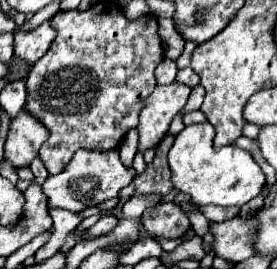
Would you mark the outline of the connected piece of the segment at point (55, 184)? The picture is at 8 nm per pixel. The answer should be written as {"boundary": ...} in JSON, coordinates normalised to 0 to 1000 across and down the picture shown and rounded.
{"boundary":[[[289,554],[224,643],[188,651],[159,673],[152,710],[173,732],[173,770],[217,770],[217,777],[245,777],[245,784],[296,784],[303,770],[332,770],[332,762],[354,762],[361,747],[419,732],[426,710],[440,695],[469,688],[484,658],[491,658],[491,628],[455,621],[433,599],[433,561],[426,554],[397,554],[397,561]]]}

